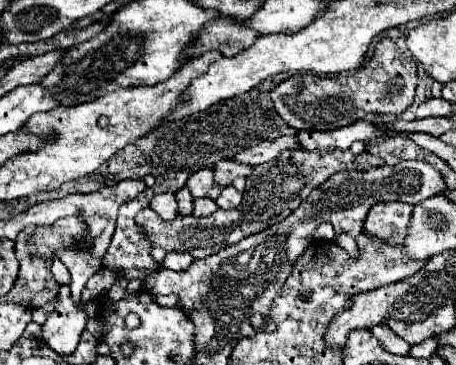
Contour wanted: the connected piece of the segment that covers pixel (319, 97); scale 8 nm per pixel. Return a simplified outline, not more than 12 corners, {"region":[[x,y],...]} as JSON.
{"region":[[382,37],[356,73],[292,75],[270,91],[294,129],[404,113],[416,63]]}

